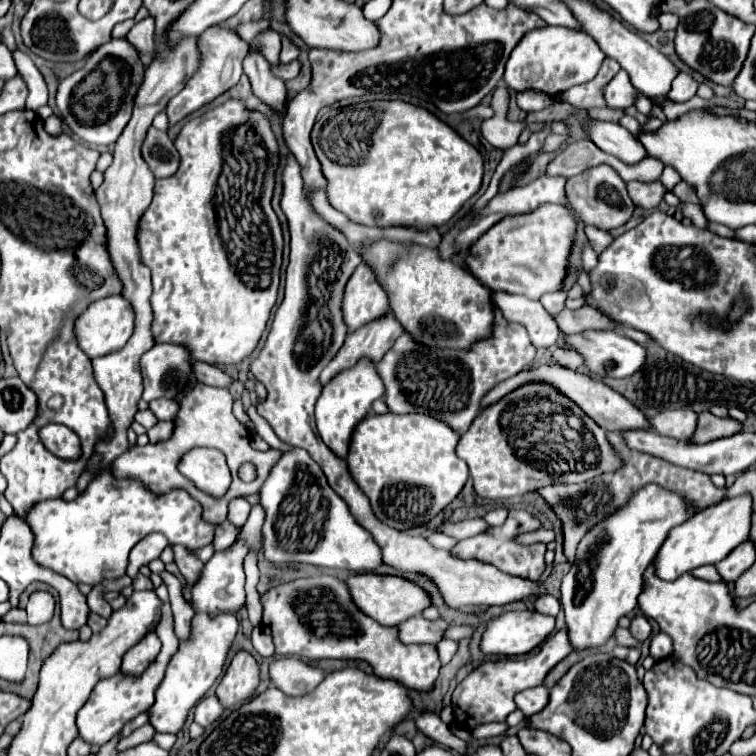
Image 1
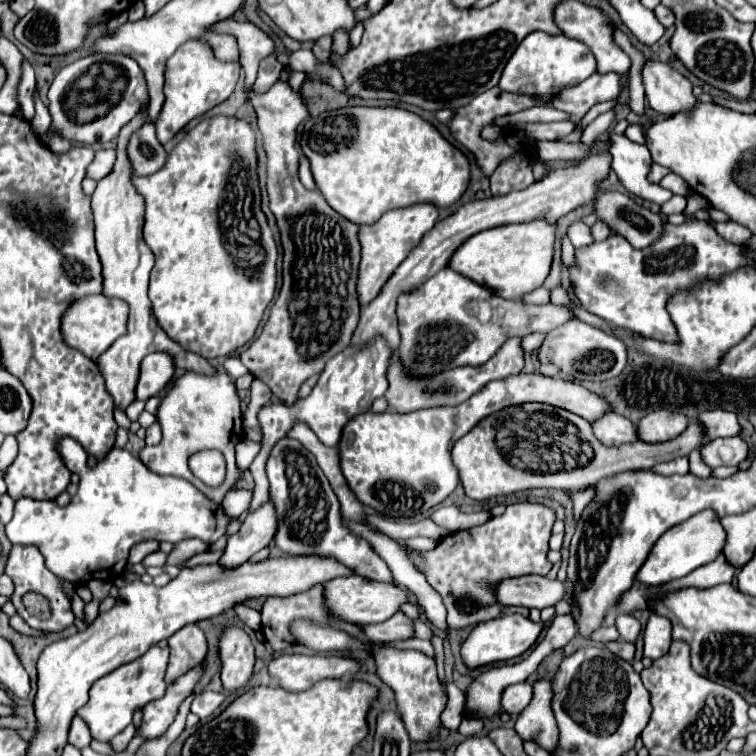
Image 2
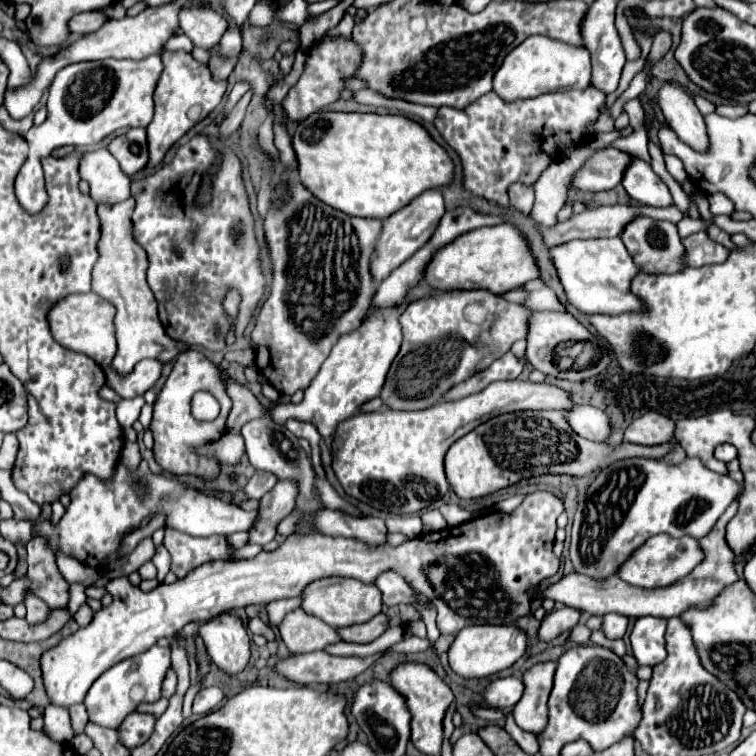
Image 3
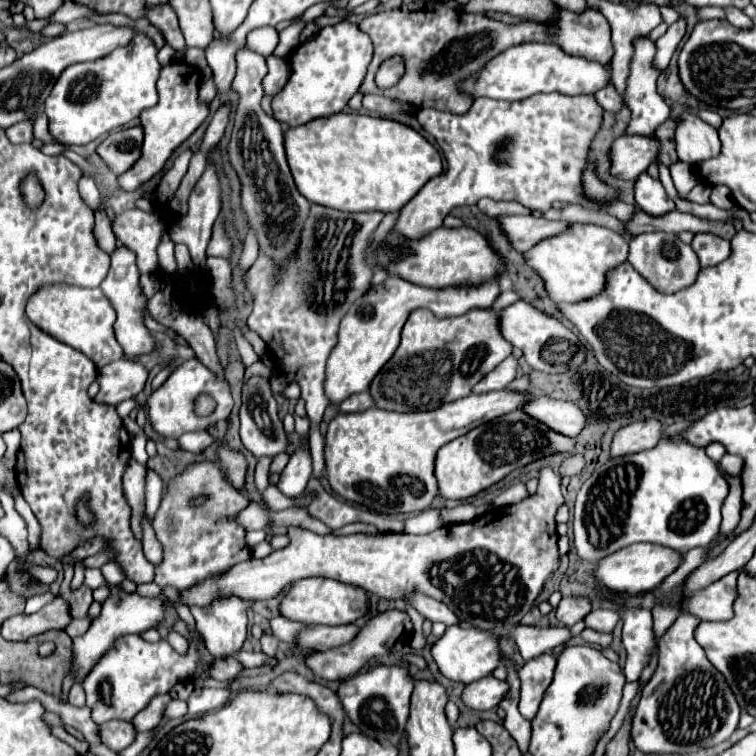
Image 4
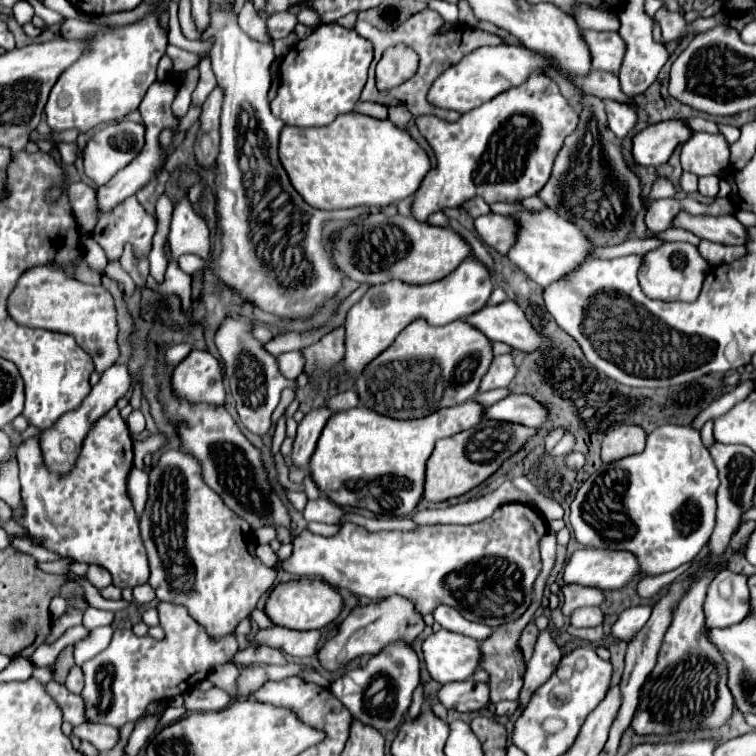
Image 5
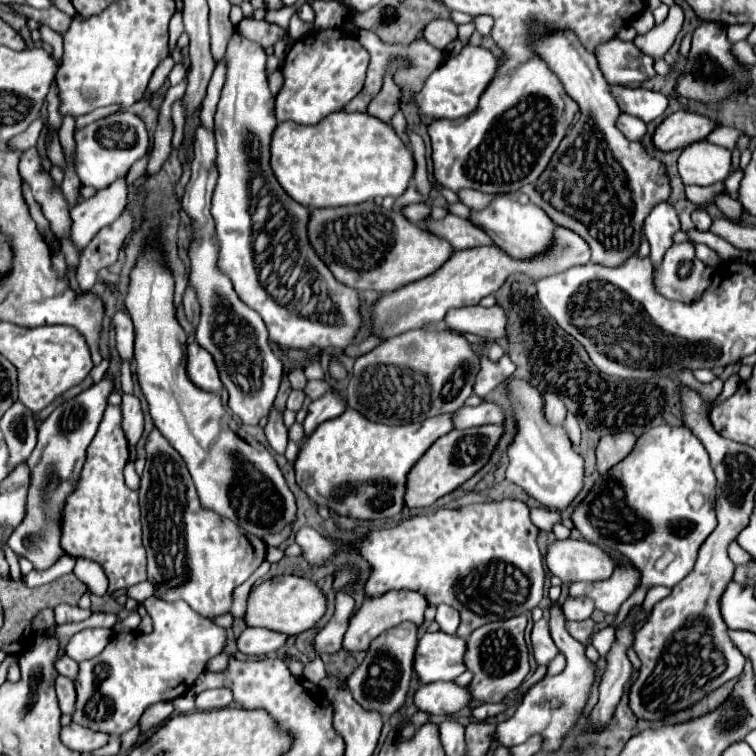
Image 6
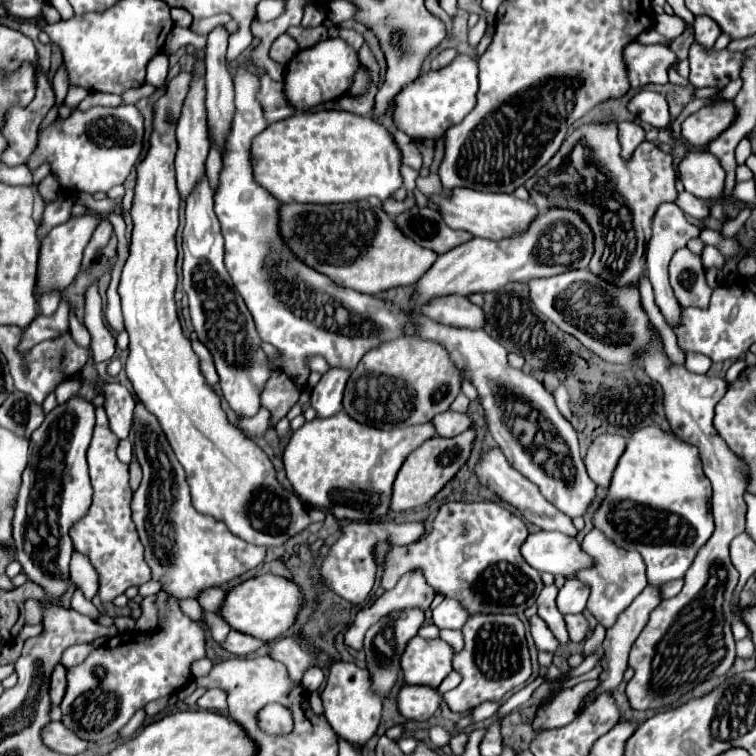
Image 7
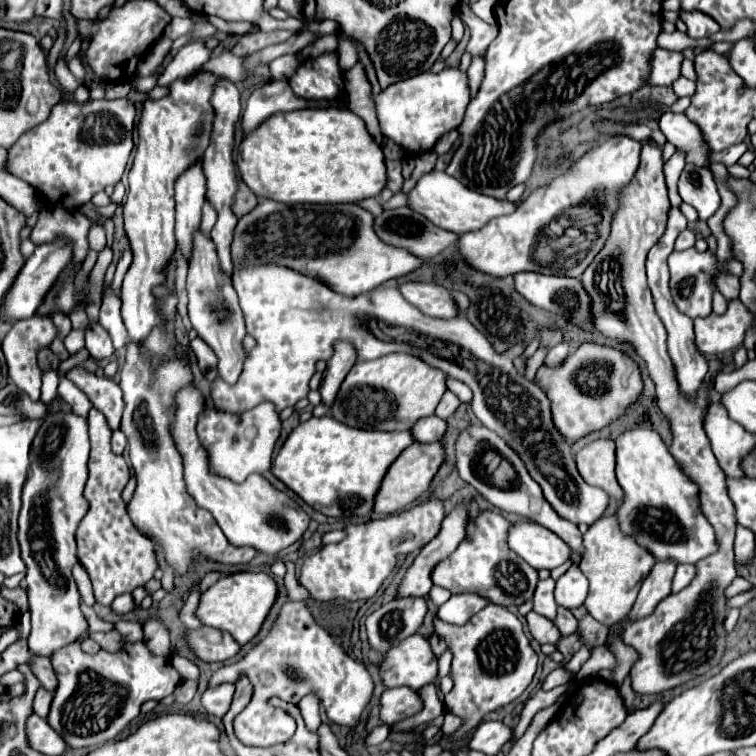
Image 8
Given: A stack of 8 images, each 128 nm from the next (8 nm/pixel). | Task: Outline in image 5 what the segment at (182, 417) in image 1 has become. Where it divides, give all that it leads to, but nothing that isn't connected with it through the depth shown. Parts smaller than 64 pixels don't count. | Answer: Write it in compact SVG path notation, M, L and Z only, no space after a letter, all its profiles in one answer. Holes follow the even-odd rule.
M192 350L172 372L172 388L190 402L210 402L222 406L226 390L220 362L204 350Z

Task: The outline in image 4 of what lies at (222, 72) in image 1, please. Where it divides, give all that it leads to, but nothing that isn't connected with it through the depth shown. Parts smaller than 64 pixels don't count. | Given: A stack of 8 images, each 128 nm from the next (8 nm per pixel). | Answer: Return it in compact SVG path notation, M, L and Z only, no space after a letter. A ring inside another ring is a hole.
M172 62L172 64L162 68L160 78L156 82L158 104L140 114L142 128L146 128L144 130L142 156L138 158L138 162L128 172L118 176L120 190L124 190L124 192L138 190L152 176L156 176L164 168L164 164L172 156L172 152L204 122L204 118L208 116L208 104L202 104L198 100L198 84L200 84L198 70L188 66L186 62Z

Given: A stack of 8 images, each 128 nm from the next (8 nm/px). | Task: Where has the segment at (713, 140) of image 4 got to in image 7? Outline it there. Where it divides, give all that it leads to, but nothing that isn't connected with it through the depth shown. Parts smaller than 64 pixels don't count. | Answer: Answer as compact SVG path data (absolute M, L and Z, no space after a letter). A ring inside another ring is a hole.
M690 152L680 162L684 190L700 200L716 200L724 188L724 168L710 152Z

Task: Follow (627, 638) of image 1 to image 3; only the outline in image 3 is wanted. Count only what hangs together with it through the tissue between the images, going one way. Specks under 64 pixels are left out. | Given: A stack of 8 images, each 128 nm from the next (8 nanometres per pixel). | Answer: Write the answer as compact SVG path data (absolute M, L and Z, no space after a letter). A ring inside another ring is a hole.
M576 624L576 628L568 632L568 640L576 642L576 644L588 644L590 642L590 630L584 624Z

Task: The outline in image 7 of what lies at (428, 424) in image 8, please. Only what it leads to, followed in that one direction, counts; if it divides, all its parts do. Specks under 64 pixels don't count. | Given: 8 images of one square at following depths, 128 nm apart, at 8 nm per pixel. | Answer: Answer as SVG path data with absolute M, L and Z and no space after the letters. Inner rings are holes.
M446 410L438 416L434 416L430 422L436 428L436 436L444 436L444 438L456 436L456 434L468 430L468 426L470 426L470 418L466 414L452 412L452 410Z

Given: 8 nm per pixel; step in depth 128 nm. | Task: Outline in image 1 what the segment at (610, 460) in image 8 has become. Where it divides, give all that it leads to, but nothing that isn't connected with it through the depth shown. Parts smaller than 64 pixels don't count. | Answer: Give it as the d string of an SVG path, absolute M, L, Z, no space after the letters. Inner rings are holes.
M662 410L650 418L650 428L674 440L688 440L696 428L696 414L690 410Z

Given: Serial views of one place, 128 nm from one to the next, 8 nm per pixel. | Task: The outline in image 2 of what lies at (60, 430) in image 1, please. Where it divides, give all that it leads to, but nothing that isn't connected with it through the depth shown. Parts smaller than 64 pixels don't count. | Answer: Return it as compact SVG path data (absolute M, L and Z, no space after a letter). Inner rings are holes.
M62 440L58 450L66 466L80 476L76 496L64 508L54 502L18 498L14 518L6 524L6 536L12 544L24 540L24 544L36 546L48 570L72 584L120 576L126 570L130 548L142 540L200 538L212 544L236 520L224 512L222 504L204 496L188 480L154 474L124 448L114 448L96 468L88 466L85 450L74 440Z

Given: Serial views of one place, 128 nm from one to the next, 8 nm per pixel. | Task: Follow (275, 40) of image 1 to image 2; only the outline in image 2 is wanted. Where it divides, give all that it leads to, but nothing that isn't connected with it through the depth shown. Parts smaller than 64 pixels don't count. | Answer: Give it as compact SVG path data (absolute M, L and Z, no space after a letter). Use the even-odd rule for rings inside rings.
M228 18L222 22L216 22L214 26L208 28L208 32L218 32L218 34L230 34L236 38L240 52L242 52L242 68L246 72L244 78L244 90L248 92L250 86L256 80L256 70L258 70L258 62L266 56L270 56L270 48L274 46L272 40L262 34L254 24L246 22L246 20L236 20L236 18Z

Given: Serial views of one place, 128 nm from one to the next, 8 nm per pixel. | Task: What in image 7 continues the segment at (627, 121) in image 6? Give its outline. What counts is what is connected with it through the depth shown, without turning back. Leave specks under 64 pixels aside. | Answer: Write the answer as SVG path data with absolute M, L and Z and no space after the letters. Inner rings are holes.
M622 122L618 126L618 140L620 140L620 156L624 162L630 160L632 152L644 142L644 130L634 122Z

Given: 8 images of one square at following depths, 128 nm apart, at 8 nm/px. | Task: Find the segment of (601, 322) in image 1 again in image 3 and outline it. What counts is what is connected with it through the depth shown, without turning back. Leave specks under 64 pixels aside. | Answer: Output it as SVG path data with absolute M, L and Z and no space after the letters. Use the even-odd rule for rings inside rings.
M434 290L432 298L412 302L406 308L406 312L400 316L404 342L388 370L386 384L382 386L382 392L380 392L384 406L390 410L424 410L424 408L430 408L430 406L442 402L444 394L452 386L456 386L456 384L468 380L472 374L488 368L496 358L504 356L516 340L526 338L526 316L528 314L530 314L528 308L506 302L500 296L486 292L486 290L470 290L470 292L458 292L458 290L438 292L438 290Z

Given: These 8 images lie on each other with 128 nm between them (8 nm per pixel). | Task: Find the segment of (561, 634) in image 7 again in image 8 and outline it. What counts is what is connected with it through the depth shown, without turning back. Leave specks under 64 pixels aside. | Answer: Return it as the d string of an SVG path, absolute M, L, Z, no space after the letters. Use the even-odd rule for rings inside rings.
M552 578L538 580L538 586L536 586L534 596L532 596L532 602L534 602L534 612L554 620L554 612L556 612L558 606L554 602L554 580Z

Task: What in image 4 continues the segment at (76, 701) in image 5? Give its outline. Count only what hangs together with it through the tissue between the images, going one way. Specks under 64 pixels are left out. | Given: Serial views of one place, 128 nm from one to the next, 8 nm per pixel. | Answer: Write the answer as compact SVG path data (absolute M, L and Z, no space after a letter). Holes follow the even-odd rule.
M28 686L28 688L8 696L8 700L14 700L14 702L34 700L34 698L40 700L48 712L56 712L64 720L64 724L74 726L76 730L80 730L86 736L88 744L98 744L98 724L94 724L94 720L90 718L90 708L72 706L70 702L64 702L58 696L46 694L40 688L34 688L34 686Z

